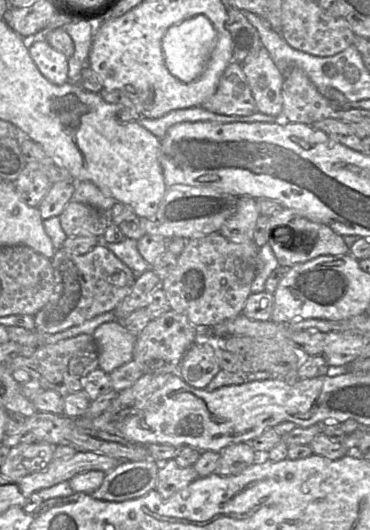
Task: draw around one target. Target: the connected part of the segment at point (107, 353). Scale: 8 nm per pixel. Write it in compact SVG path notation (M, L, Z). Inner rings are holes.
M115 320L101 324L93 333L99 350L99 368L105 373L133 359L136 337Z

